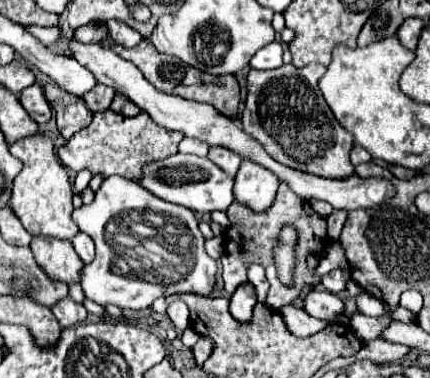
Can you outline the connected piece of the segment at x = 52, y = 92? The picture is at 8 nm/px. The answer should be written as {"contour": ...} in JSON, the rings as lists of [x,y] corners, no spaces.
{"contour":[[[55,83],[43,85],[43,93],[45,93],[49,105],[55,109],[57,127],[65,139],[69,139],[77,129],[83,129],[83,127],[87,127],[87,123],[91,123],[93,113],[87,105],[83,105],[83,101],[79,97],[69,95]]]}

